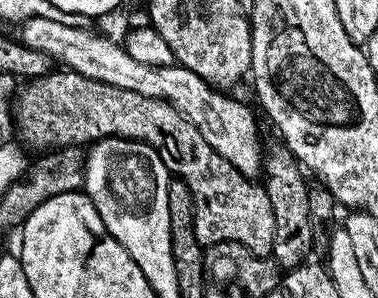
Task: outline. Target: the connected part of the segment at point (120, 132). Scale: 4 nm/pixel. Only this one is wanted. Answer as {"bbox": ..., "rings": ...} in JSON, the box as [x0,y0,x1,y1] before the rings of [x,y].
{"bbox":[16,70,276,256],"rings":[[[69,70],[35,76],[23,84],[26,85],[23,88],[21,85],[16,92],[16,132],[27,149],[39,148],[38,152],[45,154],[74,145],[89,146],[96,140],[142,140],[156,149],[164,166],[188,186],[194,199],[196,238],[202,245],[231,240],[258,256],[270,256],[276,222],[265,187],[240,174],[228,158],[216,154],[216,150],[204,142],[204,134],[185,120],[169,100],[120,90]]]}

